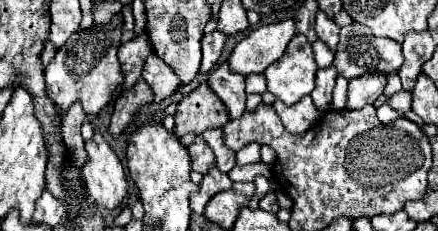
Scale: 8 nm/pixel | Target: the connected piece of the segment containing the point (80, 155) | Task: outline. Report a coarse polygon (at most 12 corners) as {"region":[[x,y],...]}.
{"region":[[72,103],[62,121],[66,149],[82,167],[86,161],[80,125],[86,113]]}

